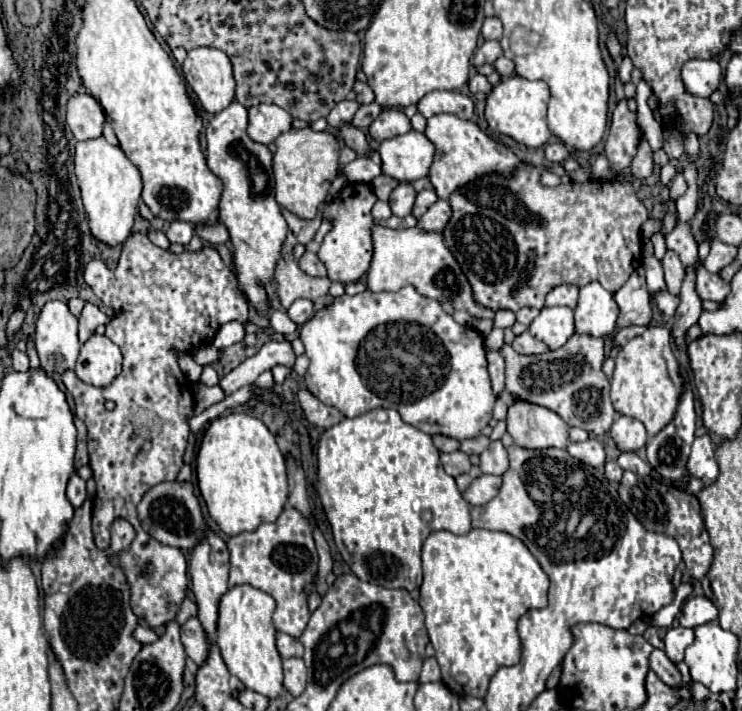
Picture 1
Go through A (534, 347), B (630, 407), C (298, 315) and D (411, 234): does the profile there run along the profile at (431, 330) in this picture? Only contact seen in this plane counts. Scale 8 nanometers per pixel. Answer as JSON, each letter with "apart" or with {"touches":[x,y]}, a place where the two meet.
{"A":"apart","B":"apart","C":{"touches":[310,319]},"D":{"touches":[405,286]}}

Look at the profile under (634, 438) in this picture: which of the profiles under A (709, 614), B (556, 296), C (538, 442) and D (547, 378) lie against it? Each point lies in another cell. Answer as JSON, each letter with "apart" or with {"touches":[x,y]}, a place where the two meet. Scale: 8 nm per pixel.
{"A":"apart","B":"apart","C":"apart","D":{"touches":[612,423]}}

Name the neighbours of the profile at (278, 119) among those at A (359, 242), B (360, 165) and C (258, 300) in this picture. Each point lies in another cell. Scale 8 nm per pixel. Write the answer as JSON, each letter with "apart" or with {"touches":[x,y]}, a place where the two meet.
{"A":"apart","B":"apart","C":{"touches":[248,133]}}

